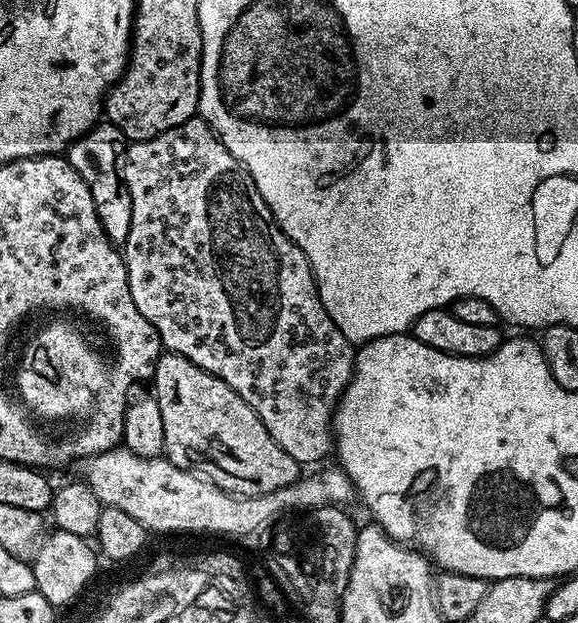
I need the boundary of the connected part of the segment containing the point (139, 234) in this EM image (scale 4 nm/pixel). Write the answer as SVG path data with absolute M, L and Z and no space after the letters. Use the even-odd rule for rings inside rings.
M195 117L184 121L184 125L176 125L176 129L168 129L164 133L160 133L151 139L139 139L131 142L129 146L127 146L124 157L122 158L122 176L124 177L124 185L128 185L128 193L132 197L132 229L128 229L128 237L124 244L124 258L126 261L126 273L128 275L128 289L130 290L132 301L136 301L136 309L140 309L142 316L156 329L162 346L167 352L188 357L188 361L200 365L200 369L204 369L208 373L220 377L220 381L224 381L228 384L229 387L254 410L256 417L260 417L260 421L264 425L264 429L268 429L272 441L276 441L276 445L280 445L280 449L284 449L284 453L288 453L288 457L295 459L299 465L318 462L318 464L321 464L323 462L321 459L324 458L326 454L331 454L332 451L332 420L334 417L334 409L338 406L338 400L341 399L344 392L346 392L346 386L350 384L351 379L354 377L356 347L355 344L348 341L348 337L344 337L344 333L340 333L340 329L336 329L336 321L332 321L332 317L328 317L328 309L324 309L324 305L320 301L318 287L314 283L314 274L308 265L308 259L304 257L304 253L299 247L278 228L278 222L276 222L273 213L268 209L264 197L260 197L260 193L256 189L256 185L252 181L250 174L242 168L240 160L236 157L232 157L232 153L228 153L228 149L219 141L217 135L214 134L214 130L206 124L206 120L201 117Z

